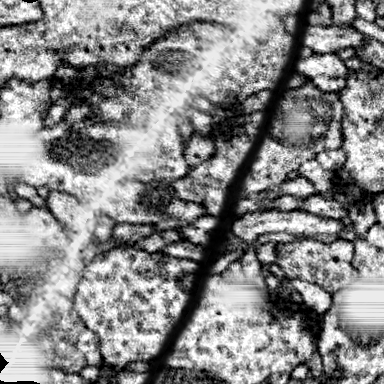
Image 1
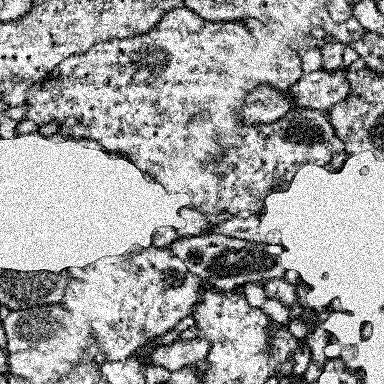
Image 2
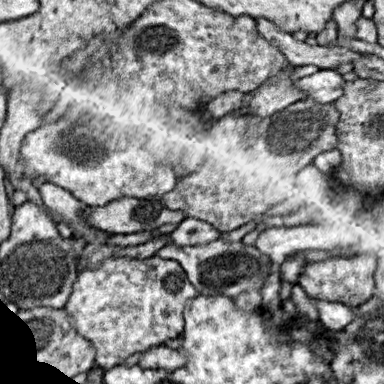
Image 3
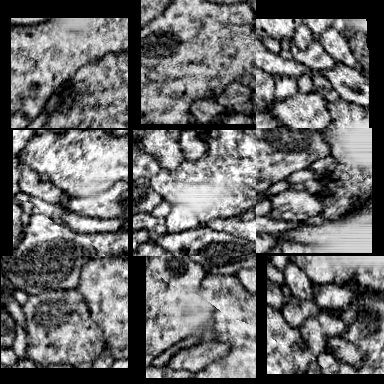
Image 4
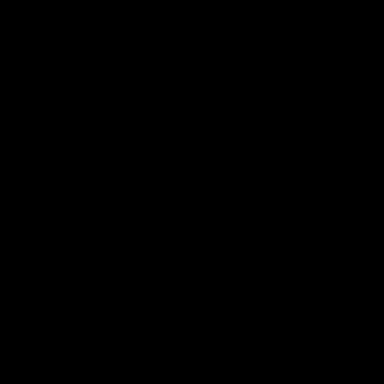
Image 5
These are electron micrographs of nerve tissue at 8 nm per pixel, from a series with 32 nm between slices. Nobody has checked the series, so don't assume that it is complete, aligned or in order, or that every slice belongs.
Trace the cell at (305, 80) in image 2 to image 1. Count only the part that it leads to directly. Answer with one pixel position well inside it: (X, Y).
(326, 71)

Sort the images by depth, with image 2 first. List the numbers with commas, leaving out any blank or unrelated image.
2, 4, 3, 1

